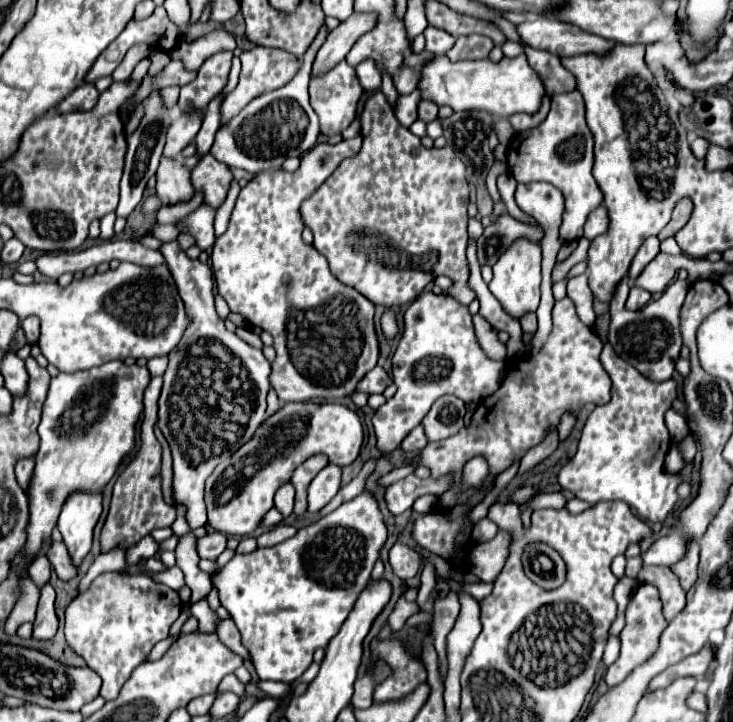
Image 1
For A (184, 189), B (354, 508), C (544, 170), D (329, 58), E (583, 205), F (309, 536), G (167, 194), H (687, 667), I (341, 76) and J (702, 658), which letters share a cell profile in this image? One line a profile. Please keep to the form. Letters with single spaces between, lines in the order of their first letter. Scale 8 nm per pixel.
A G
B F
C E
D
H J
I

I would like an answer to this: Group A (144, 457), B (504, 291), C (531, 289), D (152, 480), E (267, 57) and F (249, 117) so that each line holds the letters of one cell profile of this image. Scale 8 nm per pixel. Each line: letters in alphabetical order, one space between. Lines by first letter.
A D
B C
E
F

